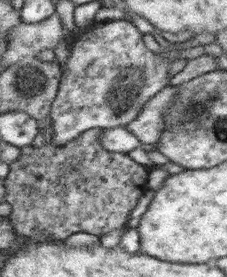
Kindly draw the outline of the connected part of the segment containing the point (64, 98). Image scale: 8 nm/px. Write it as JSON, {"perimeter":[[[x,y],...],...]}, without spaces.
{"perimeter":[[[129,21],[94,22],[86,26],[86,31],[77,37],[77,43],[70,47],[67,67],[62,75],[60,89],[56,101],[52,105],[53,136],[50,142],[64,147],[67,143],[79,138],[87,131],[122,127],[139,118],[150,99],[160,94],[168,85],[169,61],[163,56],[155,55],[147,49],[143,41],[143,33]]]}

